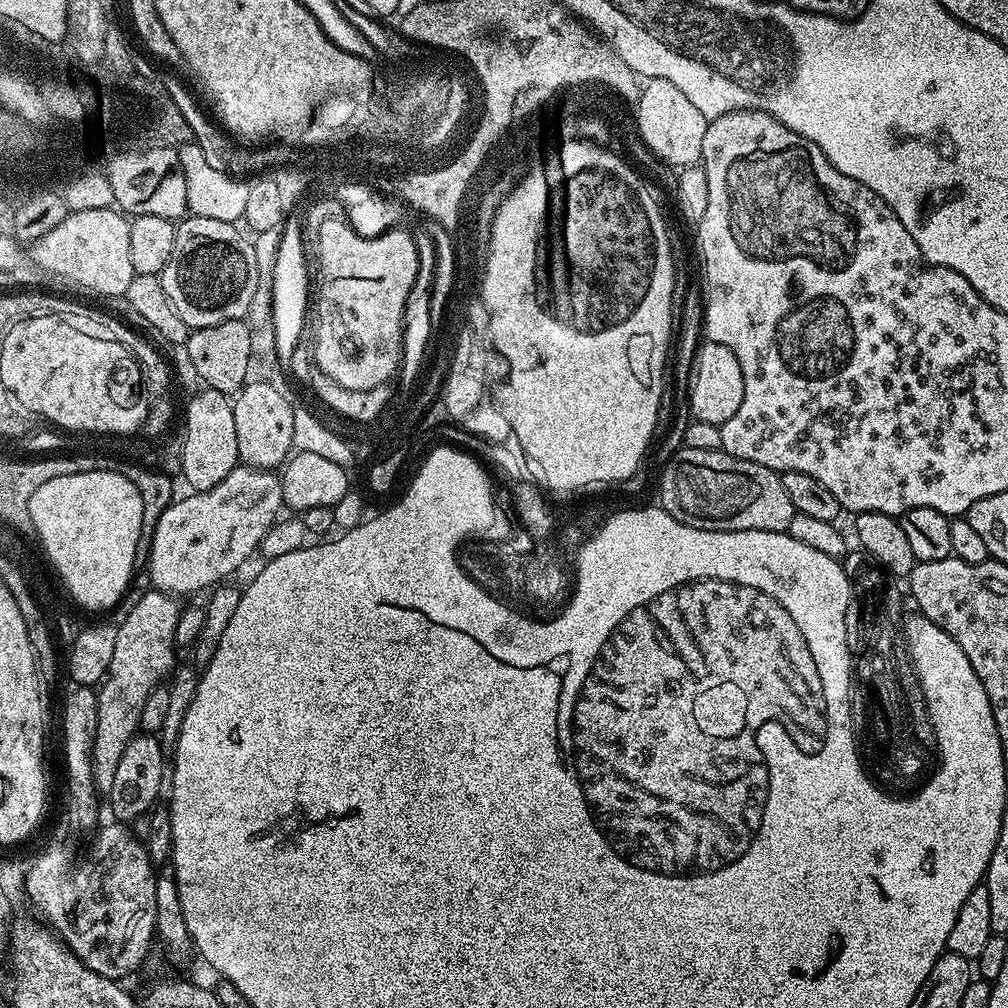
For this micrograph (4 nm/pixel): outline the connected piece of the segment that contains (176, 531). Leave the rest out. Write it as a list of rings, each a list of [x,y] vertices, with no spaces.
[[[238,466],[234,470],[230,470],[230,474],[226,474],[226,478],[222,478],[222,482],[218,482],[218,486],[214,486],[210,490],[205,492],[193,491],[192,496],[184,496],[181,498],[173,499],[172,503],[168,505],[168,509],[165,510],[158,518],[156,528],[150,534],[150,540],[152,540],[152,553],[148,556],[148,576],[152,579],[151,587],[158,592],[167,592],[169,594],[175,594],[177,597],[184,598],[187,592],[200,592],[211,589],[213,586],[227,581],[231,572],[239,573],[244,567],[246,558],[250,558],[259,549],[259,544],[262,538],[266,535],[269,529],[274,525],[279,517],[280,508],[283,509],[283,496],[281,494],[280,478],[273,472],[267,469],[249,468],[247,466]]]

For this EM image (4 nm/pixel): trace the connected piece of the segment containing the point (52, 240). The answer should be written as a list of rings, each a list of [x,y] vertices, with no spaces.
[[[115,207],[69,211],[64,221],[31,245],[30,255],[32,260],[51,276],[59,276],[69,285],[77,284],[78,287],[85,288],[88,292],[97,292],[100,296],[123,297],[128,291],[132,277],[136,275],[134,262],[130,258],[130,220]]]

